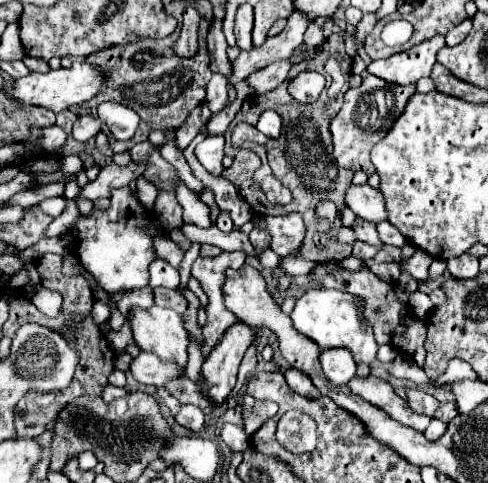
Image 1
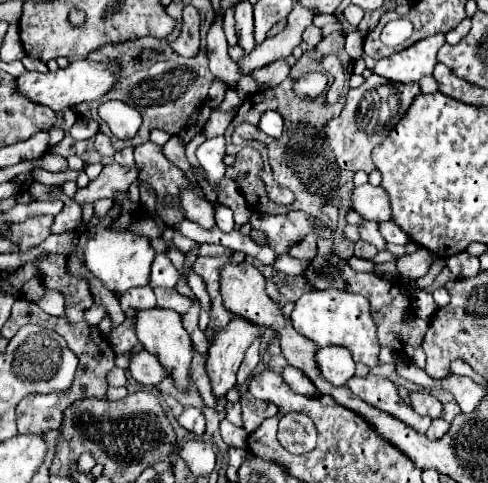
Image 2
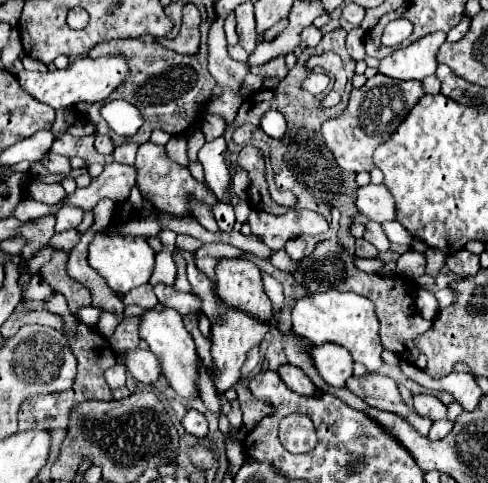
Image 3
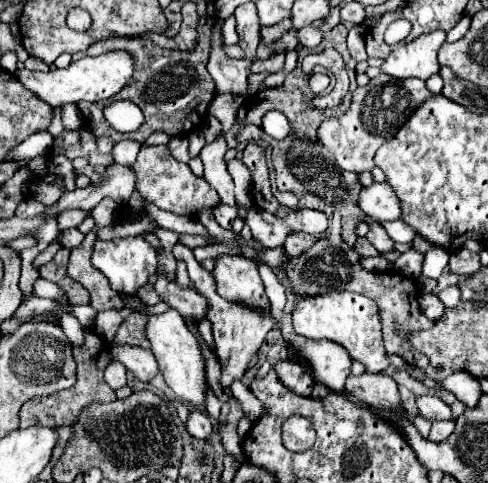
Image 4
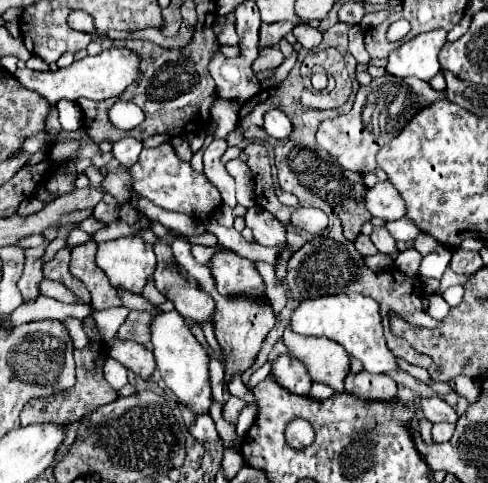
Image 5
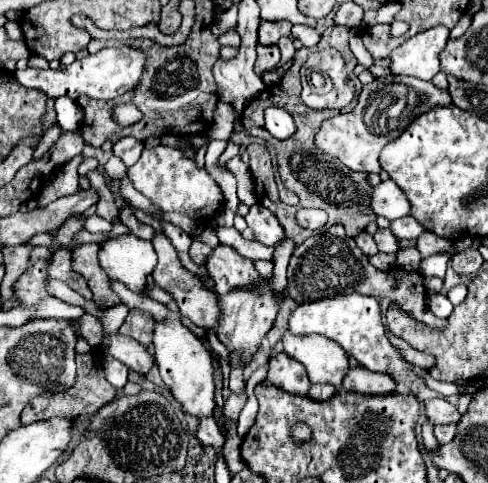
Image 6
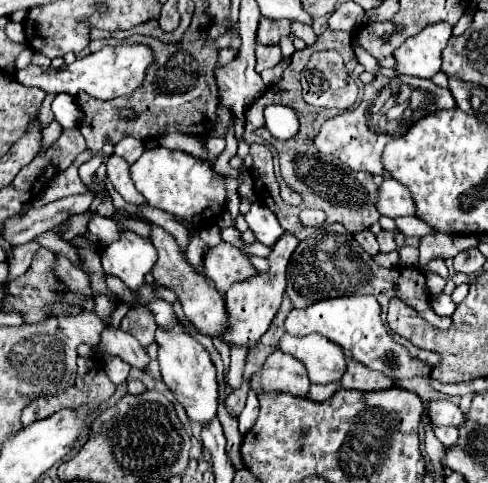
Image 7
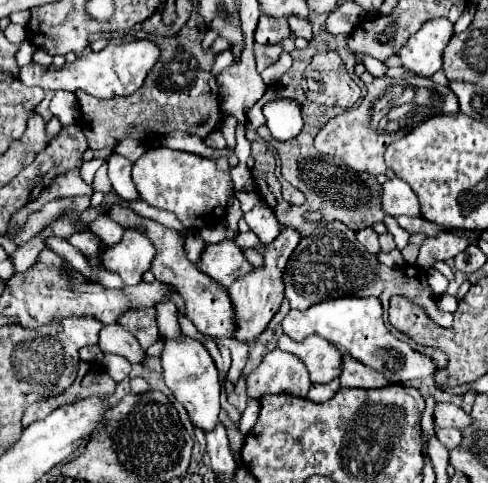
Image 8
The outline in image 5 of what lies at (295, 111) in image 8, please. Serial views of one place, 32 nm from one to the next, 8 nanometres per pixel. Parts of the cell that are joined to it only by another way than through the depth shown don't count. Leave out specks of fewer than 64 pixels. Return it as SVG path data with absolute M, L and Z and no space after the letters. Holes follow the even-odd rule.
M272 108L264 116L264 130L276 140L284 140L284 138L288 138L292 134L294 126L292 126L290 118L282 110Z

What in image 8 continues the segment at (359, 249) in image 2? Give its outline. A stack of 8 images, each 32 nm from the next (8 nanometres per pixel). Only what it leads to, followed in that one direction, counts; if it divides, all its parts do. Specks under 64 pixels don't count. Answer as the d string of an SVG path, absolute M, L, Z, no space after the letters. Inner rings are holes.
M362 228L358 230L358 240L360 244L364 244L364 248L372 254L378 254L380 252L380 244L378 244L378 234L374 228Z

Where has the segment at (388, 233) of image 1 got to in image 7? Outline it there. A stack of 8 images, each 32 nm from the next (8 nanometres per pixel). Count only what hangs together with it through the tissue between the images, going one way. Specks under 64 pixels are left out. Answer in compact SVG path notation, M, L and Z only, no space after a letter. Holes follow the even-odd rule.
M404 216L404 218L398 218L396 220L396 226L400 232L404 232L406 236L426 236L426 234L436 234L436 230L426 224L424 220L420 218L414 218L414 216Z

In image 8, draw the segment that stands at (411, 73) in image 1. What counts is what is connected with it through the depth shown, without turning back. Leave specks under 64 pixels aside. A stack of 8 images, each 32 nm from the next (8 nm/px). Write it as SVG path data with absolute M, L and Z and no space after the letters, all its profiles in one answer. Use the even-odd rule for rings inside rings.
M432 18L404 44L400 50L402 66L420 76L432 76L442 68L442 52L454 34L454 24L448 18Z

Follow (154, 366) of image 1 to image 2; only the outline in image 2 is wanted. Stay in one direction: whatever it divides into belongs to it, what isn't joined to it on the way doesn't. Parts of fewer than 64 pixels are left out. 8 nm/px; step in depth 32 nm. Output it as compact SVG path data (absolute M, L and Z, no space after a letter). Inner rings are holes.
M148 350L130 352L128 370L134 376L134 380L144 386L156 386L156 384L160 384L162 378L168 376L168 372L164 372L160 360L154 354L150 354Z

